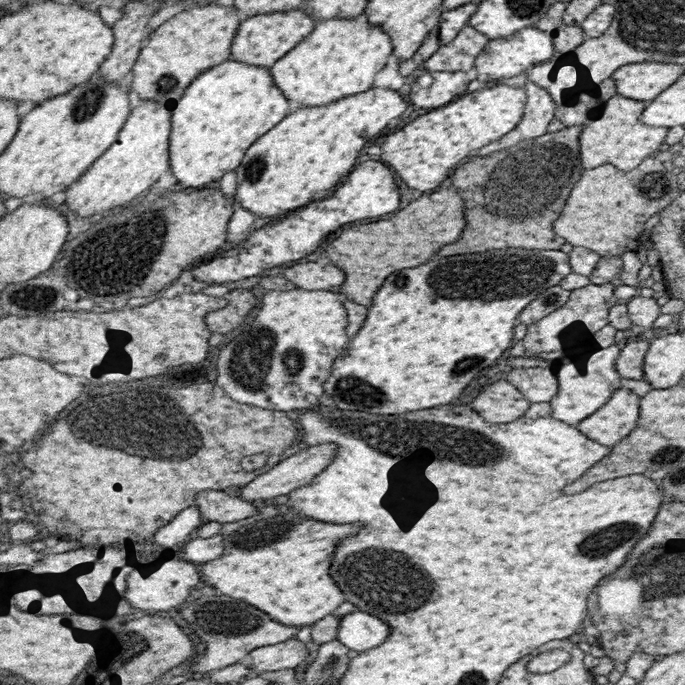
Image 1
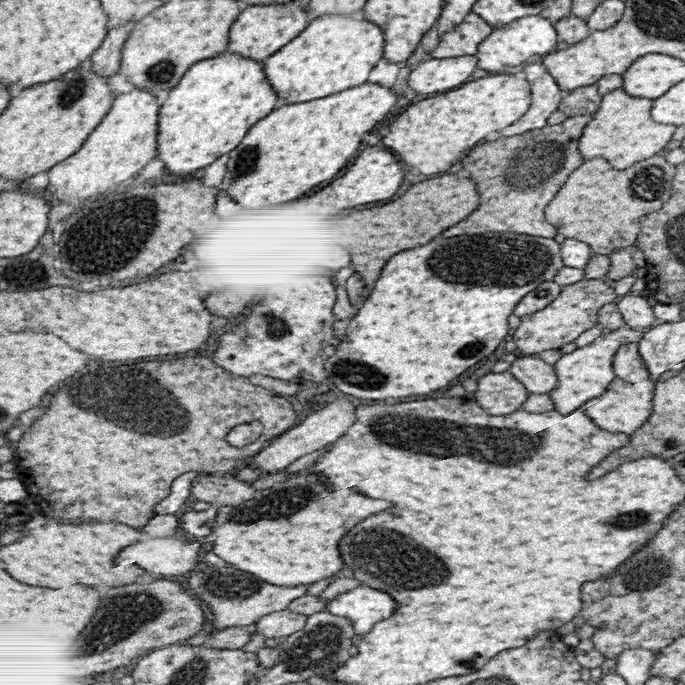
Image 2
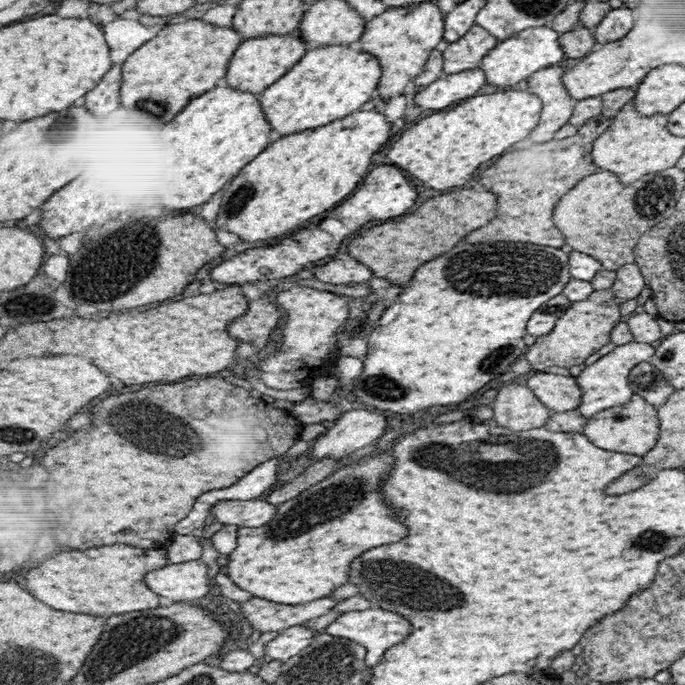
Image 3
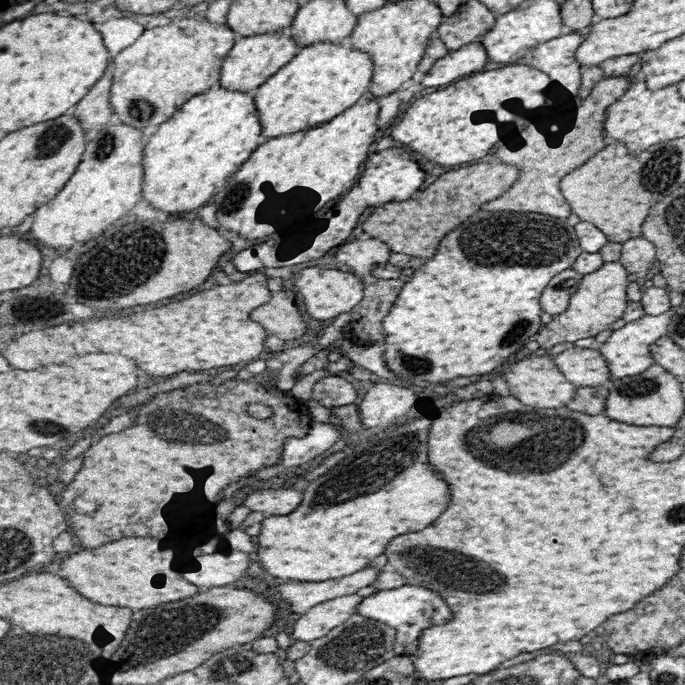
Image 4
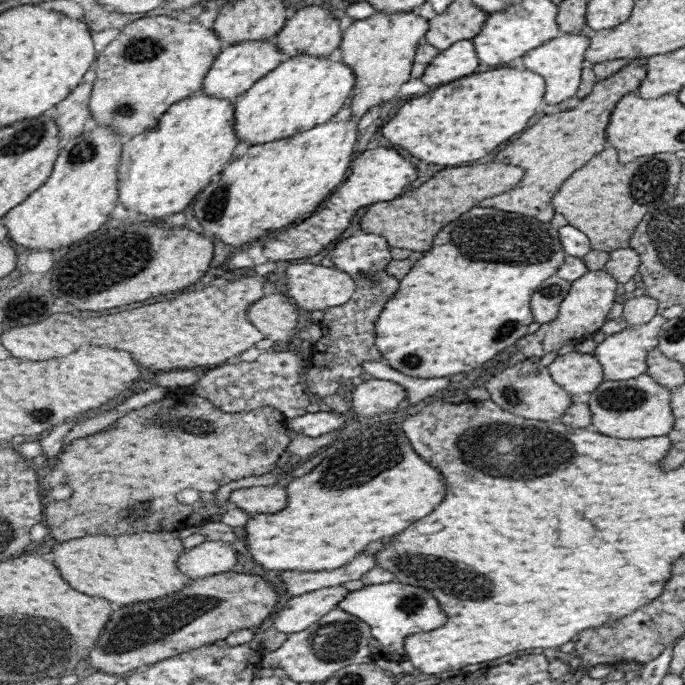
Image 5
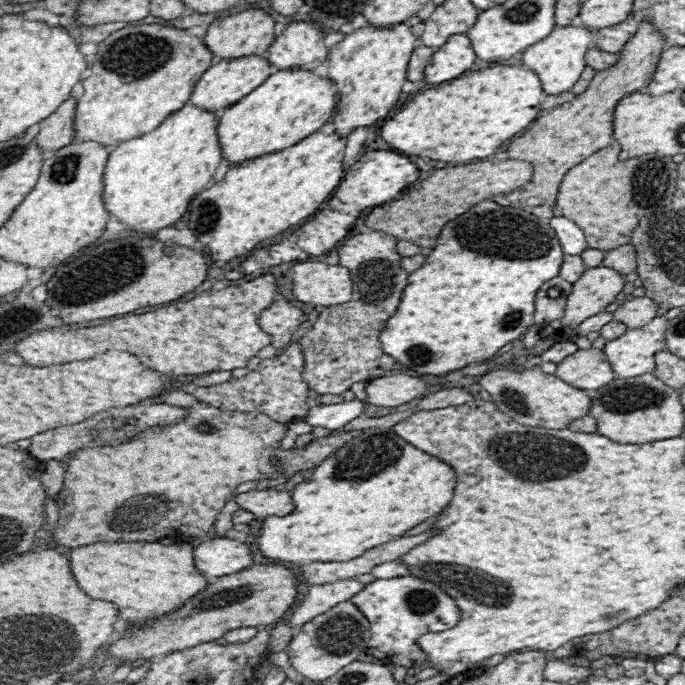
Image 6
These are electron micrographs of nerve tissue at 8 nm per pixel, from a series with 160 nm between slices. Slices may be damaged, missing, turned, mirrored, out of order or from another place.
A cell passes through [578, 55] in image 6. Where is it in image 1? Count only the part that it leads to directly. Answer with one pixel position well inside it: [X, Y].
[540, 111]

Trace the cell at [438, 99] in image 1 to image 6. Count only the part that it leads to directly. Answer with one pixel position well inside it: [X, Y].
[453, 62]

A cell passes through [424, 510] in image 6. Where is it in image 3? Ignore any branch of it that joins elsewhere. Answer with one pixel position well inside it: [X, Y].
[308, 551]

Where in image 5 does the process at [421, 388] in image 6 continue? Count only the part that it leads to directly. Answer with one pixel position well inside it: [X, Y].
[374, 396]

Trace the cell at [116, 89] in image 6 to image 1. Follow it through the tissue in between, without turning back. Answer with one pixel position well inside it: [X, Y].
[188, 46]

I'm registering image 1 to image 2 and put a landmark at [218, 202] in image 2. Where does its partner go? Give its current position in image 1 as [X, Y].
[221, 226]

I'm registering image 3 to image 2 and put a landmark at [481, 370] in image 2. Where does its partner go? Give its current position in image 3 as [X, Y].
[492, 386]

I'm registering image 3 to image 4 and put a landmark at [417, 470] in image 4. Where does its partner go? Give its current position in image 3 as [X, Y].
[399, 490]

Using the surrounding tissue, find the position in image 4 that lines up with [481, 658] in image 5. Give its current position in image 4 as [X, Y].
[511, 654]

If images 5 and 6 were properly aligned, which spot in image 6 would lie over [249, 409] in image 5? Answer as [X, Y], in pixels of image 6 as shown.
[249, 409]

